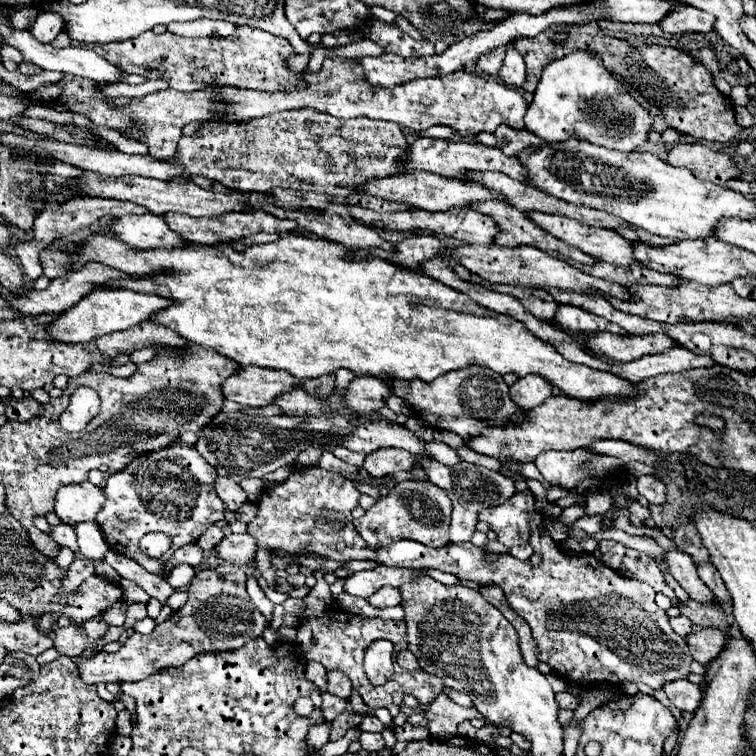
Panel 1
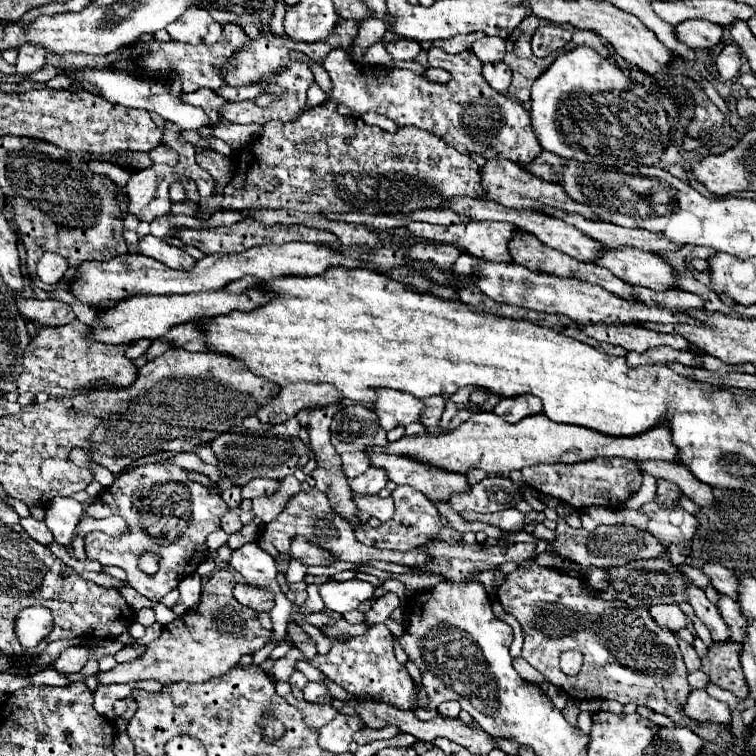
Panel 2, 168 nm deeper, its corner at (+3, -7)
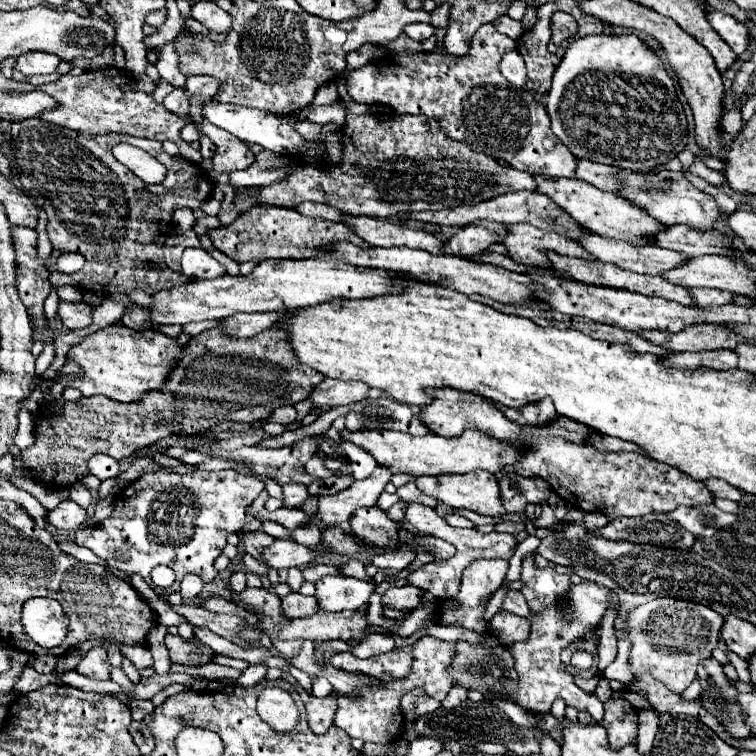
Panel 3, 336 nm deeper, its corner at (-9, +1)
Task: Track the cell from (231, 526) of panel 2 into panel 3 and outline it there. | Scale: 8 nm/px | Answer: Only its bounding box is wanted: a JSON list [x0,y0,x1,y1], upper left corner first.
[240,531,274,559]

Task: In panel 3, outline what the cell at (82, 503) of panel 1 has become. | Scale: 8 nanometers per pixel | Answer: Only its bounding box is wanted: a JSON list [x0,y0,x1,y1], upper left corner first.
[48,499,88,531]

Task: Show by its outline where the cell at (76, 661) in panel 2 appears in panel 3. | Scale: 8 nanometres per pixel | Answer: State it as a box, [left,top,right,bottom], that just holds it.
[76,647,110,679]

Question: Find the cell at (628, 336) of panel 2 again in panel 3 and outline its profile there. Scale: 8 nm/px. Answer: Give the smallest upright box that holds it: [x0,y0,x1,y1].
[640,325,740,351]

